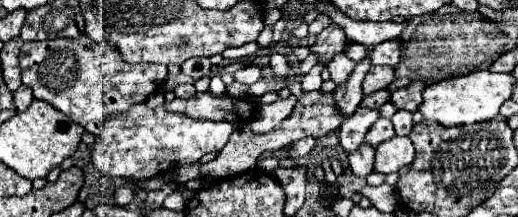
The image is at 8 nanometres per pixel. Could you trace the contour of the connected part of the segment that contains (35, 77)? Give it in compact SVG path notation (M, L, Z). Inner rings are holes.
M85 34L75 40L55 38L43 42L27 42L21 48L19 60L23 84L33 90L33 96L61 110L97 138L101 136L103 126L111 114L127 114L133 104L145 102L167 78L167 66L129 66L115 54L115 50L111 50L111 46L107 46L107 42L91 42L91 38Z

